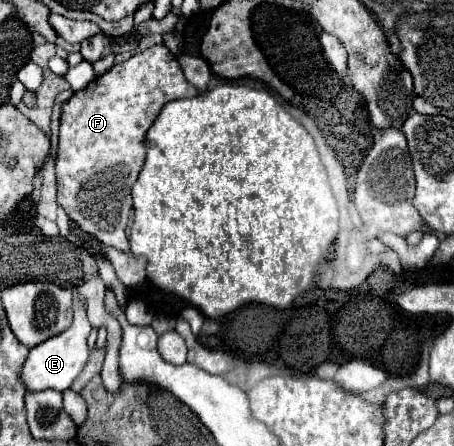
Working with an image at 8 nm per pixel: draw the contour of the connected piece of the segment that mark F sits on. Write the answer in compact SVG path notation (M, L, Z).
M155 44L131 56L127 62L115 64L111 70L89 82L87 88L73 92L73 96L61 106L59 144L57 144L57 162L55 162L57 204L65 208L67 216L83 232L89 232L105 246L113 246L125 254L129 252L125 226L127 226L129 210L133 206L131 186L135 184L137 174L143 166L143 156L145 156L145 148L141 144L143 136L167 102L179 98L193 98L193 96L197 96L197 90L183 78L177 58L167 50L165 44Z

